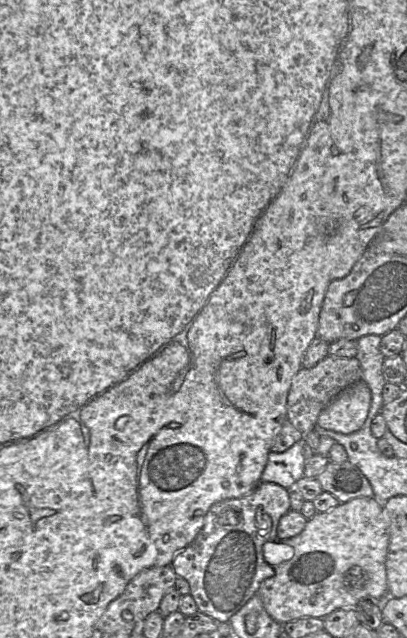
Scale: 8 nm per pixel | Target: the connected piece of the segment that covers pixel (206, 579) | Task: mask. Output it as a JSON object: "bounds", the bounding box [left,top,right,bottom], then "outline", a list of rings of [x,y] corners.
{"bounds":[171,482,290,622],"outline":[[[270,482],[259,483],[244,497],[225,499],[210,507],[196,538],[171,563],[176,575],[188,581],[198,611],[219,622],[229,622],[261,583],[275,574],[264,559],[263,546],[278,540],[279,520],[290,509],[290,490]]]}

